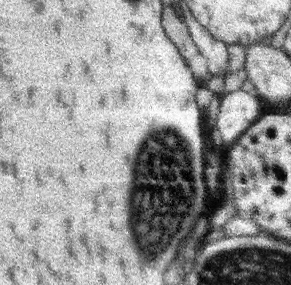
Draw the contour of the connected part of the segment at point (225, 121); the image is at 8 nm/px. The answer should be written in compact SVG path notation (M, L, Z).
M241 89L220 96L216 129L224 142L235 143L264 114L258 97Z

